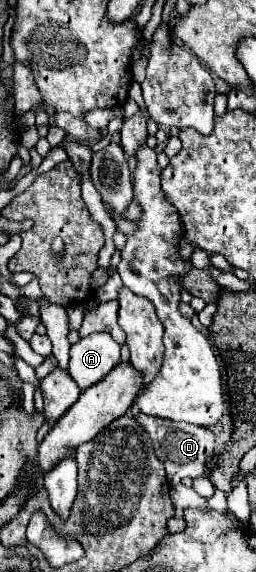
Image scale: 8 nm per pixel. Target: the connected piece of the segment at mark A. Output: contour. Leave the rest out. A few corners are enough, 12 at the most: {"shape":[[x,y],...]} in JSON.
{"shape":[[97,332],[71,346],[69,374],[81,390],[101,382],[121,346]]}

